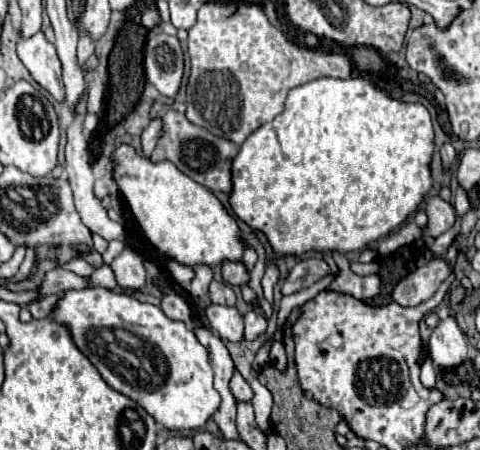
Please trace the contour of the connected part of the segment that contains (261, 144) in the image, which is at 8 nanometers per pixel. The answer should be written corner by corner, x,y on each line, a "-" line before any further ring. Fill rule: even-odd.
320,77
314,81
308,81
300,87
294,87
286,97
286,107
280,115
276,115
272,121
258,127
240,147
240,153
232,161
232,193
230,193
230,205
234,213
246,221
254,231
264,231
270,245
274,247
276,255
302,255
308,251
356,251
364,249
368,243
378,241
380,237
388,235
396,227
400,227
406,217
418,209
424,195
432,187
432,173
430,173
430,161
434,151
434,127
428,109
422,103
404,103
398,99
392,99
386,91
382,91
378,85
374,85
368,79
362,77
350,77
350,79
336,79
336,77

